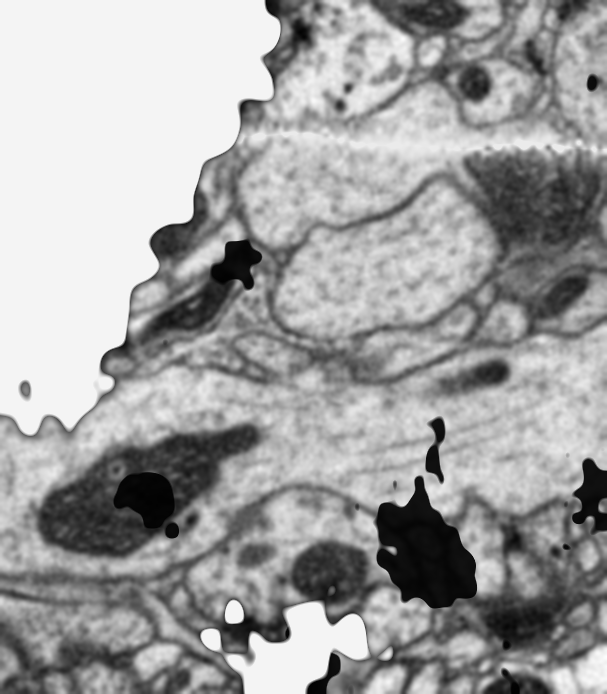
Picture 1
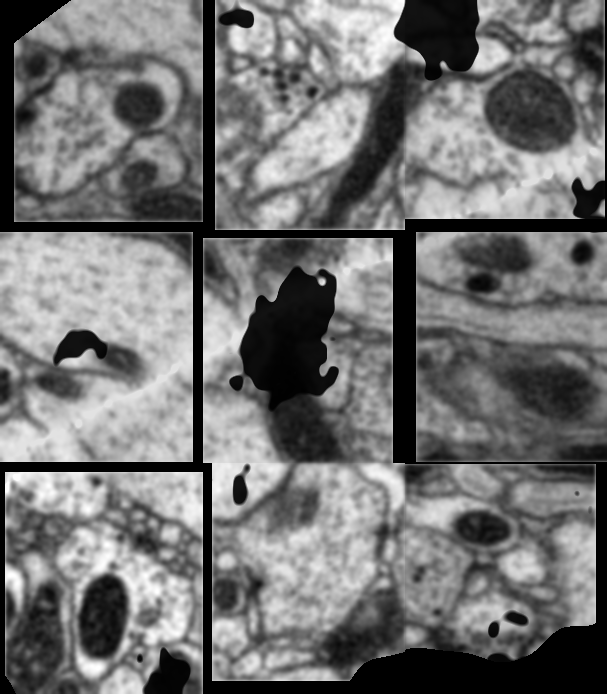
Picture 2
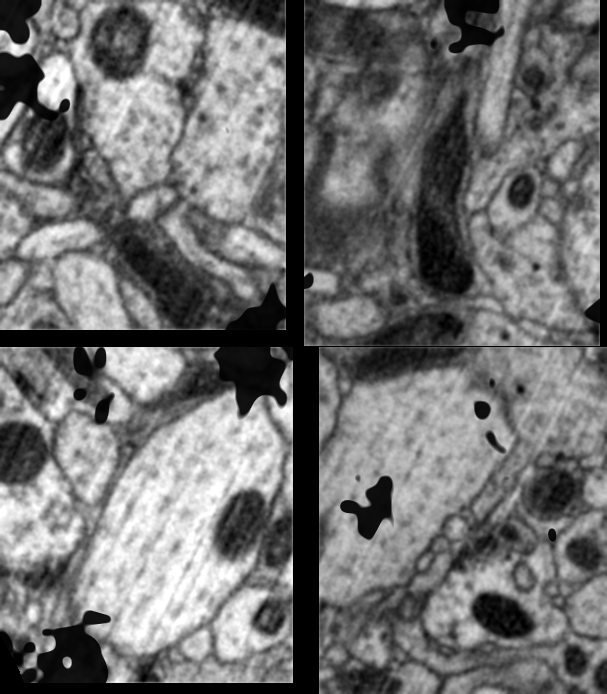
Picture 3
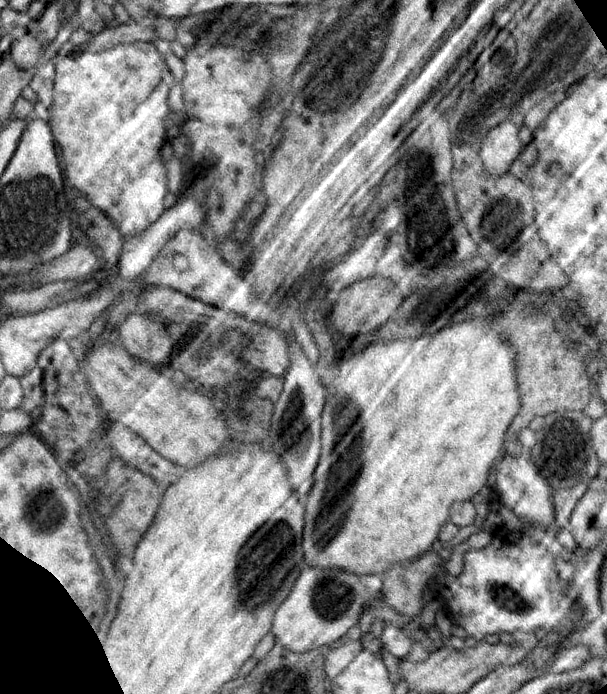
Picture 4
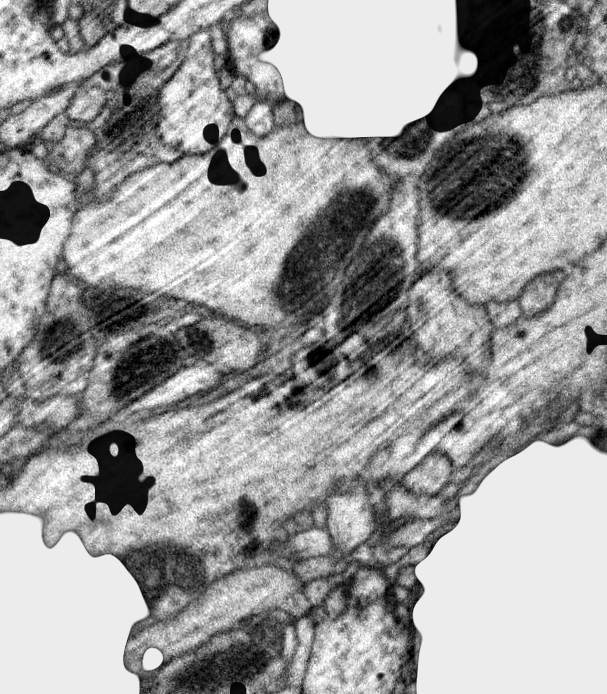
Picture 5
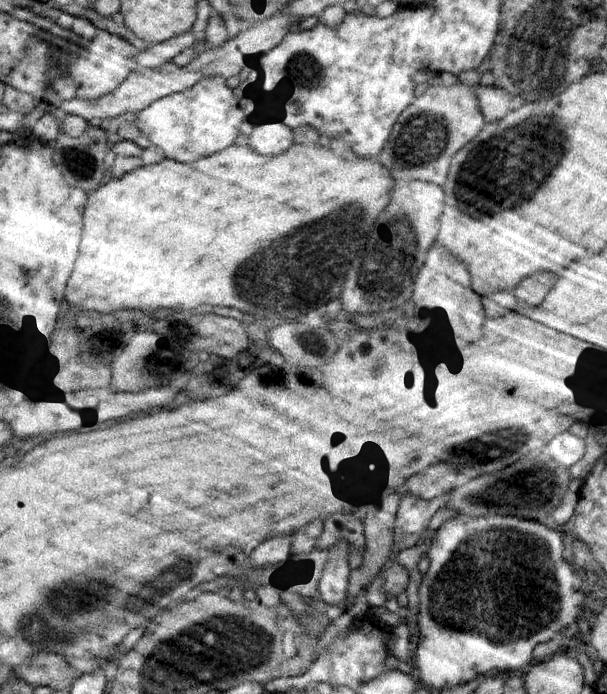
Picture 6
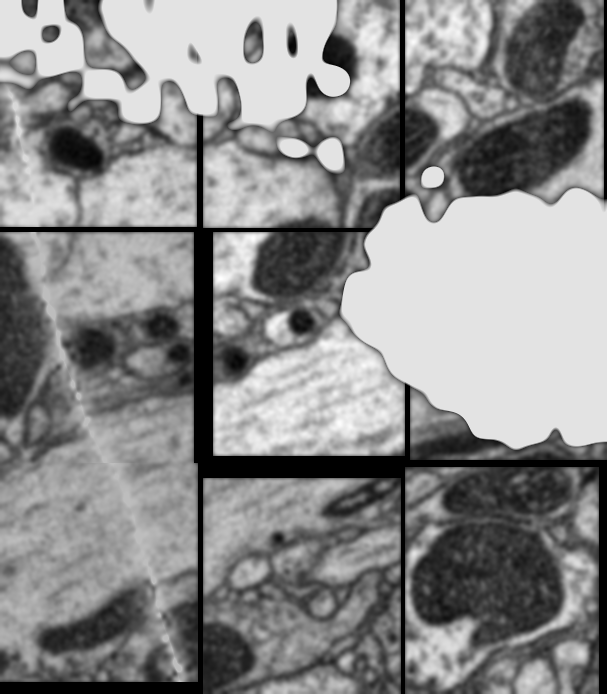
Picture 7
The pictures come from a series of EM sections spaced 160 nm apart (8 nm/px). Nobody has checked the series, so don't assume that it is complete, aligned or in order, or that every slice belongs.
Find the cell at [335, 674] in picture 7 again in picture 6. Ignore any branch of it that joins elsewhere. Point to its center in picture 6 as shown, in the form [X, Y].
[393, 690]

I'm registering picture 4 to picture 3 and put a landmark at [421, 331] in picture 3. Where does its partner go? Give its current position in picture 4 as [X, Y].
[425, 308]

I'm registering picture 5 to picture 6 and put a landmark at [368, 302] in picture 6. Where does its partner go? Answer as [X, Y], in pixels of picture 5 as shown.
[365, 308]

